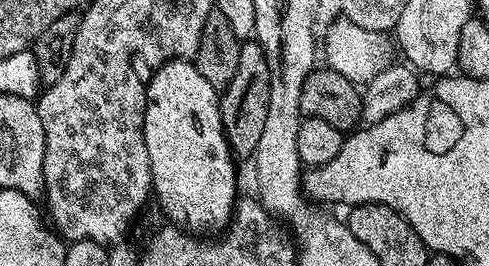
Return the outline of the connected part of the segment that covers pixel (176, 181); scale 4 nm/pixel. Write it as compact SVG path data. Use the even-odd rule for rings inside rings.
M171 59L169 63L161 63L159 67L152 72L151 79L146 83L146 109L144 110L144 136L146 137L146 153L150 157L150 173L152 174L152 195L156 203L160 206L160 211L165 215L167 222L173 227L181 228L189 233L198 233L202 231L219 232L227 226L228 219L231 218L231 212L236 207L238 192L236 192L236 163L237 160L231 153L231 148L227 145L227 139L224 136L224 126L220 117L220 104L218 102L218 91L198 73L195 62L186 59Z

